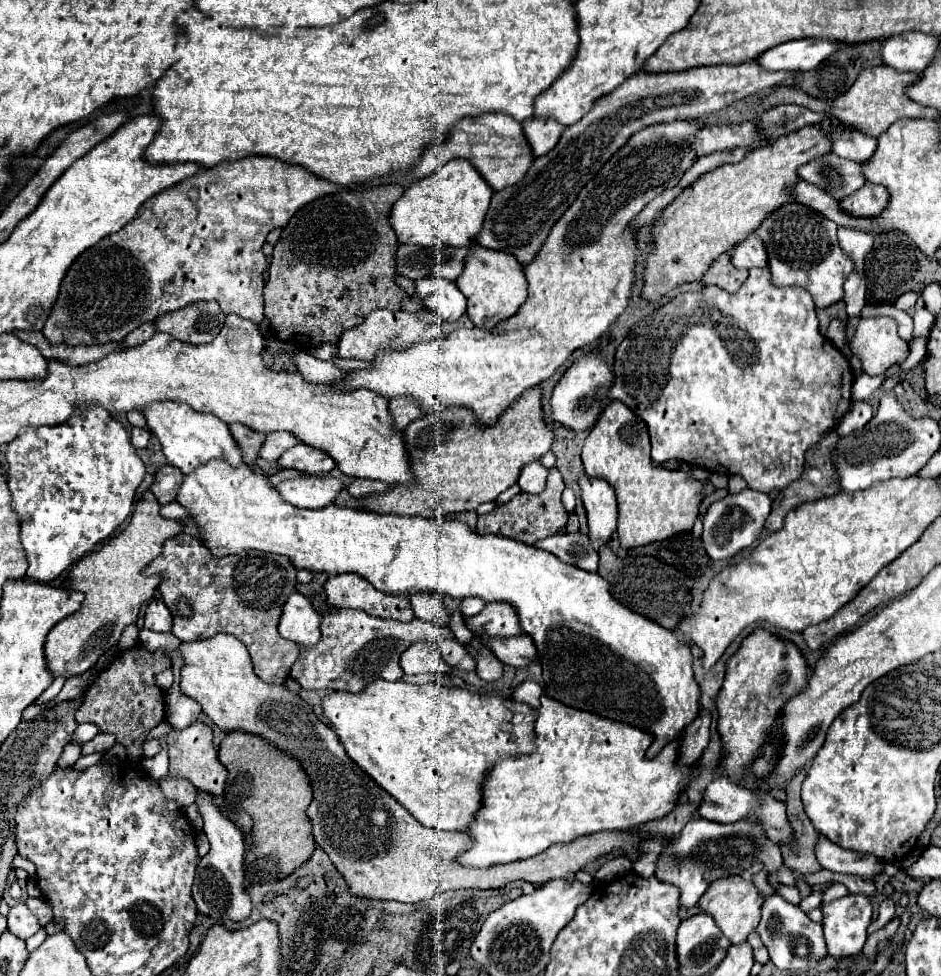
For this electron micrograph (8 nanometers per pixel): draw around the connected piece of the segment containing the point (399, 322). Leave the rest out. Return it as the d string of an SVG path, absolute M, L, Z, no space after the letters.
M377 309L377 311L371 311L371 315L367 315L361 325L355 325L355 327L343 331L343 335L337 343L337 349L339 349L341 359L373 361L377 357L377 353L383 349L399 351L399 349L407 349L419 341L439 339L439 331L441 331L441 319L435 317L435 313L431 313L429 309L421 309L417 313Z

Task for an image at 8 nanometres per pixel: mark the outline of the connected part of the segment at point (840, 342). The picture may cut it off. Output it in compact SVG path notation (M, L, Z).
M831 319L829 327L827 327L827 339L833 341L837 345L837 349L843 349L843 345L847 343L847 335L845 335L845 325L839 319Z

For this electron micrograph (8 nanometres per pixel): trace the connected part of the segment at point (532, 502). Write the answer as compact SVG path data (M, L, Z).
M549 469L549 479L547 479L547 487L543 493L539 495L519 493L509 503L495 507L491 513L479 517L477 533L479 535L501 535L501 537L509 537L509 539L515 539L527 545L533 545L549 535L559 533L561 529L565 529L565 523L567 523L567 511L561 503L563 489L565 489L565 483L563 483L561 473L557 469Z

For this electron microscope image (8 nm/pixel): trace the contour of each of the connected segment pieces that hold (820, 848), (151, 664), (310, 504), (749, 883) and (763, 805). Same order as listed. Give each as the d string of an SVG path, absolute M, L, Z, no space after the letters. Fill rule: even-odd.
M817 835L817 845L815 845L815 855L817 861L823 869L829 869L833 873L851 873L859 875L865 879L875 879L883 865L877 857L873 855L863 855L863 853L853 853L847 849L841 849L839 845L831 843L829 839Z
M139 643L139 661L137 661L137 647L123 651L99 677L97 681L85 691L87 699L79 707L75 719L79 723L95 723L101 731L113 733L117 743L121 743L127 751L129 759L141 759L143 755L143 741L149 731L159 725L165 717L163 693L155 687L155 675L169 669L171 659L165 651L149 651L145 645Z
M303 475L297 479L287 479L277 485L277 491L281 497L295 505L295 507L305 507L305 509L323 509L329 503L337 499L341 493L343 483L335 477L323 475L323 477L313 477L313 475Z
M743 871L735 877L713 881L705 891L705 895L699 899L699 909L715 917L715 923L731 943L743 943L759 923L763 901L765 897L759 893L759 889L753 883L753 873Z
M721 775L707 785L697 813L703 819L715 821L715 823L735 823L739 819L751 819L751 821L759 823L765 829L765 833L769 835L769 839L775 841L777 845L791 843L791 827L789 827L789 821L787 821L787 815L785 815L785 805L781 801L773 801L763 791L743 789L741 785L733 783L727 775Z

